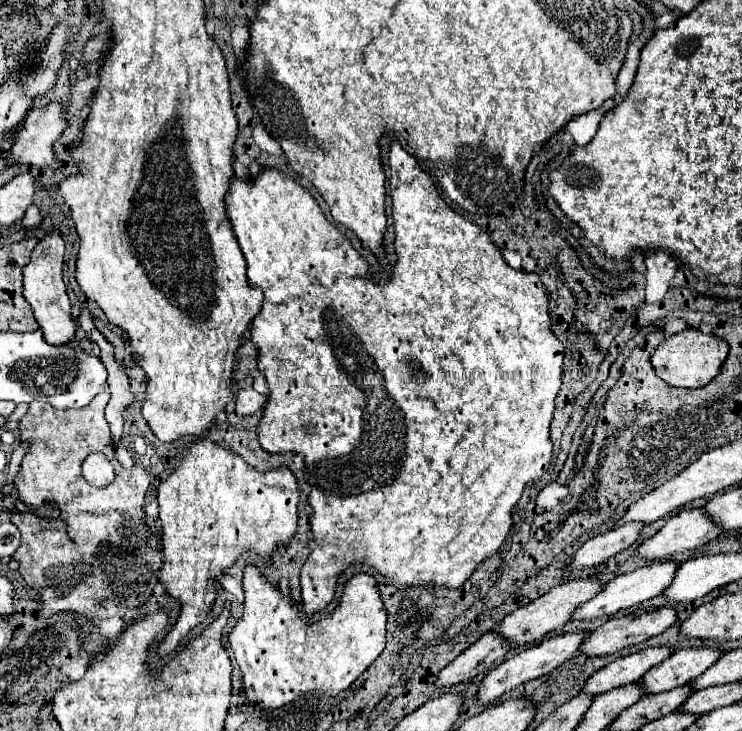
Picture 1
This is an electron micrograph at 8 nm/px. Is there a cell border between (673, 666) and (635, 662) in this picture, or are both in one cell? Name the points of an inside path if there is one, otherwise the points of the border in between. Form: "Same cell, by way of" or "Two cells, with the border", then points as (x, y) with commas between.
Two cells, with the border (642, 680), (642, 677), (649, 673), (652, 667), (656, 667), (656, 665), (671, 657), (675, 650)

